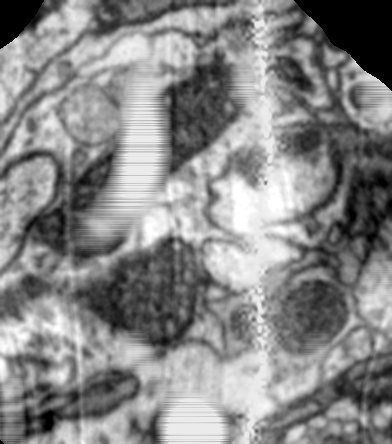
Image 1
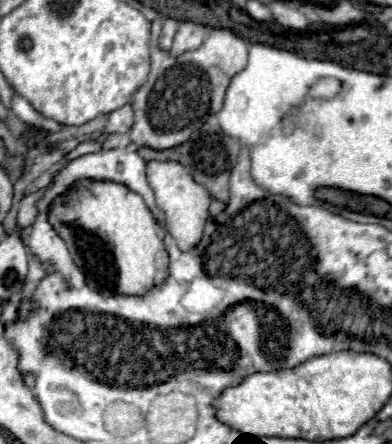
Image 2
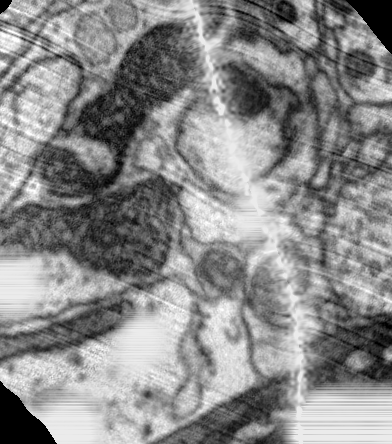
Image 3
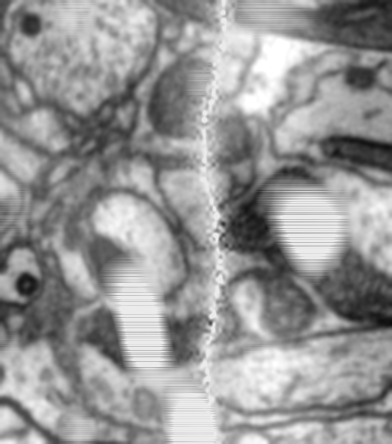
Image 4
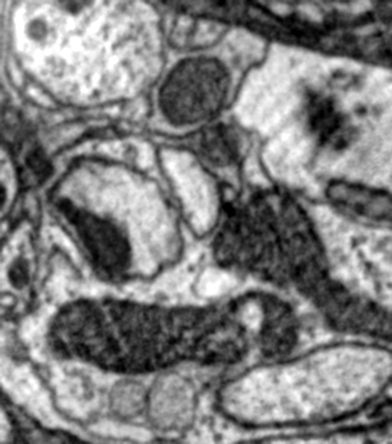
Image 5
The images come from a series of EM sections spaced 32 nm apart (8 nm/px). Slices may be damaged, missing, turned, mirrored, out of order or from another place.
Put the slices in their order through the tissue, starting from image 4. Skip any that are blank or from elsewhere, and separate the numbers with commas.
4, 3, 2, 5, 1

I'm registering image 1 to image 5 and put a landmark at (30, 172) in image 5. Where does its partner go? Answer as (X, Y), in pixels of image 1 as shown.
(349, 136)

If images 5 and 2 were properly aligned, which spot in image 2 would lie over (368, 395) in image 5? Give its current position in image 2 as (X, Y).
(362, 416)

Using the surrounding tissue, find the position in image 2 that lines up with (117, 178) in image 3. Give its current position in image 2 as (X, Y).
(240, 297)

